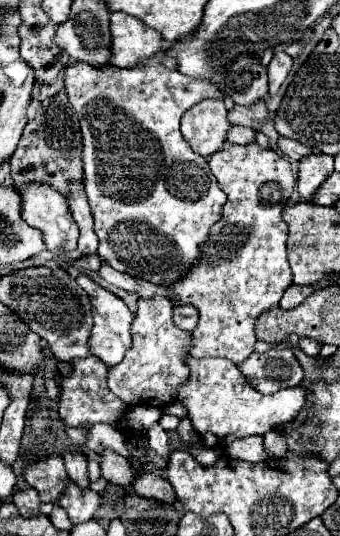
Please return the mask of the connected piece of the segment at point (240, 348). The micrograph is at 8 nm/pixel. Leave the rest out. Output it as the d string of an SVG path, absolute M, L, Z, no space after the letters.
M256 142L244 146L224 144L222 150L212 154L208 166L216 176L222 192L226 192L228 196L228 202L224 204L224 214L214 224L214 228L210 228L210 236L202 246L202 256L198 258L198 264L192 264L192 268L188 268L188 272L180 280L166 286L166 290L170 292L172 304L192 304L198 310L200 320L198 326L192 330L190 354L194 358L222 356L232 360L234 364L240 364L254 352L256 318L260 316L260 312L276 306L286 288L292 284L292 272L286 258L288 226L282 220L282 210L294 188L294 172L292 164L286 158L270 148L260 148Z

